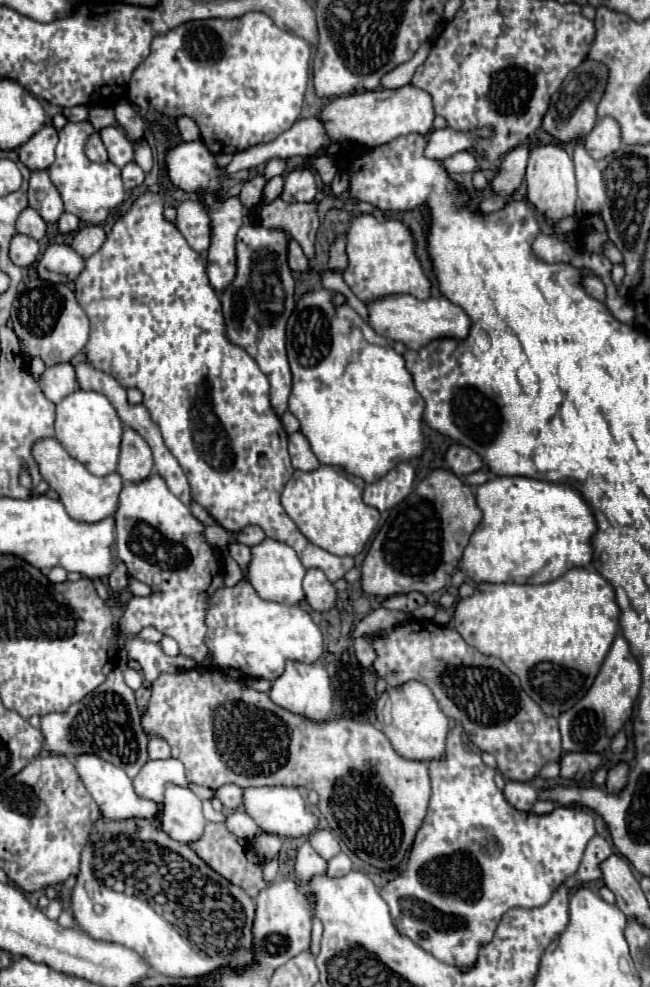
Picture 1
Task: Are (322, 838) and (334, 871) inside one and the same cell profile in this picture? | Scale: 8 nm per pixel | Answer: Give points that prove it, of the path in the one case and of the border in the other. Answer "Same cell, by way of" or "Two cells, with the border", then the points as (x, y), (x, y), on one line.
Two cells, with the border (328, 860), (331, 860), (333, 855), (342, 853), (344, 850)

